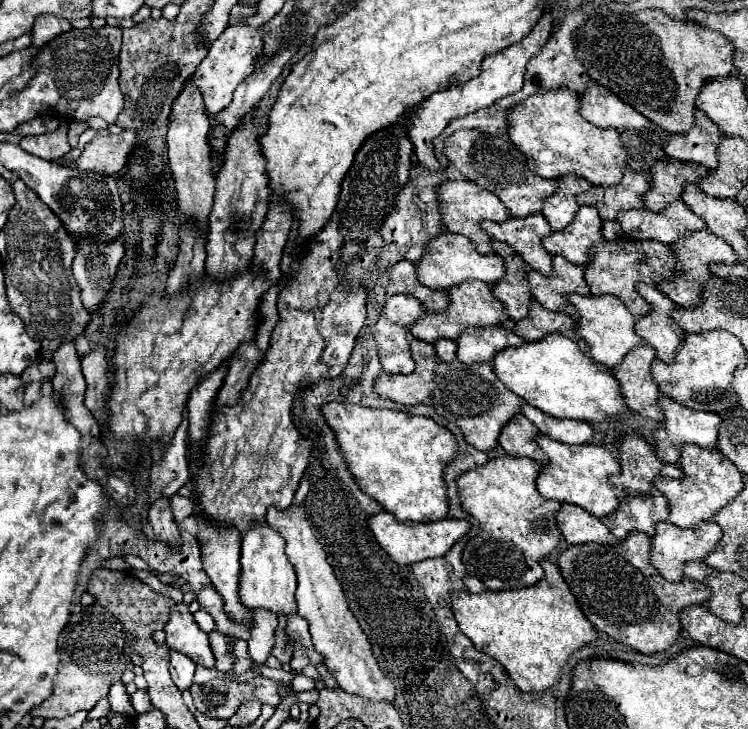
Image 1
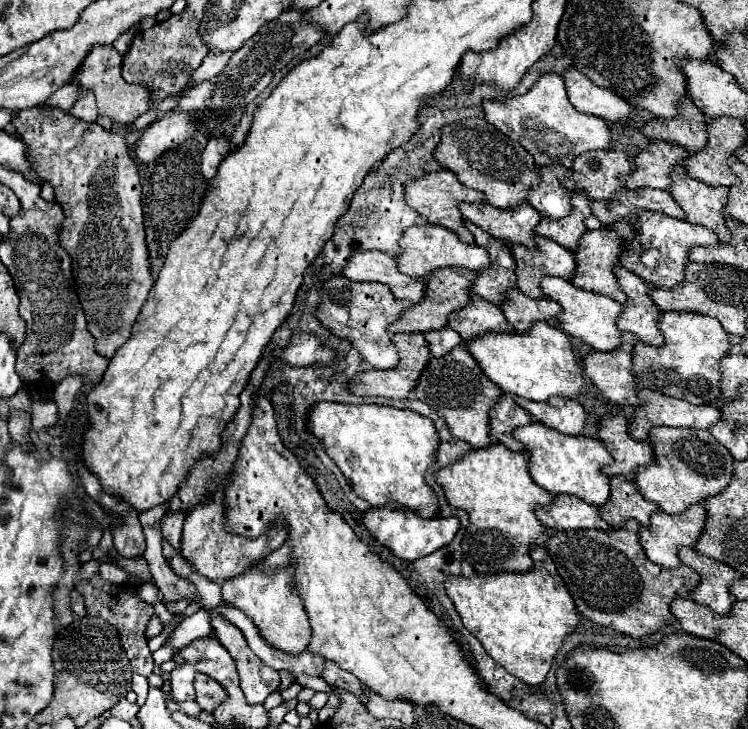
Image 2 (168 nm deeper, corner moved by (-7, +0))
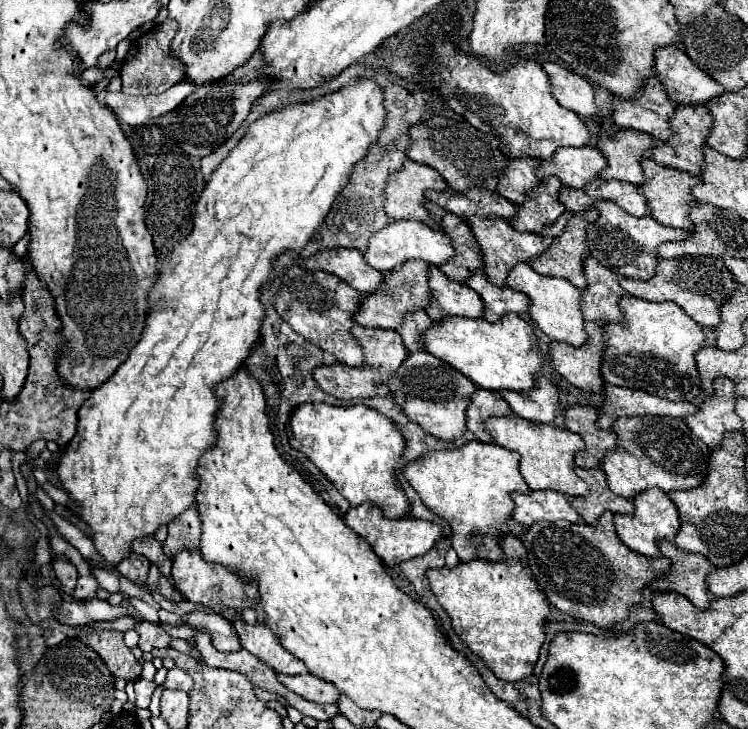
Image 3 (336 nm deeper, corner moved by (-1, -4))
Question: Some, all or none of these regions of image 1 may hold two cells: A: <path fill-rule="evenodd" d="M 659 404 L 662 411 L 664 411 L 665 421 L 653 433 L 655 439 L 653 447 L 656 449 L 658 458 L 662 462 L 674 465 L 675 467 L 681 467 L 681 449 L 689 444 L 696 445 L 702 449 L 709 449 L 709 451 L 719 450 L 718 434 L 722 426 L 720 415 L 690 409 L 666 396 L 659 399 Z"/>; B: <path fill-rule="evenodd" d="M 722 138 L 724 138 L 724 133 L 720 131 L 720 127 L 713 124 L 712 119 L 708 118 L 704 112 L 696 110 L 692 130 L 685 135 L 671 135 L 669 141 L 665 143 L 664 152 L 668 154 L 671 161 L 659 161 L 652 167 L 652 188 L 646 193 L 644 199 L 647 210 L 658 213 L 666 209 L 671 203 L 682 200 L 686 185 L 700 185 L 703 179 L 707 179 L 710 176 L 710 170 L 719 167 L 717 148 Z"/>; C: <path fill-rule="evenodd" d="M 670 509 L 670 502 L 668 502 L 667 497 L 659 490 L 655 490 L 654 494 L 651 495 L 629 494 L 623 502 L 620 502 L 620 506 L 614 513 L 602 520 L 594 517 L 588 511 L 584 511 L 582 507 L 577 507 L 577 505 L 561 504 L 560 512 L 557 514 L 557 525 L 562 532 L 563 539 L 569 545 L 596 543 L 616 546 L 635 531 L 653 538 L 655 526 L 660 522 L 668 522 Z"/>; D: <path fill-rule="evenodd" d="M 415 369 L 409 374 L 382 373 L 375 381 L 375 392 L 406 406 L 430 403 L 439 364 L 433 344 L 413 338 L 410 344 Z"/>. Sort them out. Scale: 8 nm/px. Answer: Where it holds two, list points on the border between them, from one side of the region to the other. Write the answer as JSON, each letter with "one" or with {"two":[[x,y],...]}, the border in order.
{"A":"one","B":{"two":[[671,160],[703,164],[709,170]]},"C":{"two":[[602,520],[601,522],[620,541]]},"D":"one"}

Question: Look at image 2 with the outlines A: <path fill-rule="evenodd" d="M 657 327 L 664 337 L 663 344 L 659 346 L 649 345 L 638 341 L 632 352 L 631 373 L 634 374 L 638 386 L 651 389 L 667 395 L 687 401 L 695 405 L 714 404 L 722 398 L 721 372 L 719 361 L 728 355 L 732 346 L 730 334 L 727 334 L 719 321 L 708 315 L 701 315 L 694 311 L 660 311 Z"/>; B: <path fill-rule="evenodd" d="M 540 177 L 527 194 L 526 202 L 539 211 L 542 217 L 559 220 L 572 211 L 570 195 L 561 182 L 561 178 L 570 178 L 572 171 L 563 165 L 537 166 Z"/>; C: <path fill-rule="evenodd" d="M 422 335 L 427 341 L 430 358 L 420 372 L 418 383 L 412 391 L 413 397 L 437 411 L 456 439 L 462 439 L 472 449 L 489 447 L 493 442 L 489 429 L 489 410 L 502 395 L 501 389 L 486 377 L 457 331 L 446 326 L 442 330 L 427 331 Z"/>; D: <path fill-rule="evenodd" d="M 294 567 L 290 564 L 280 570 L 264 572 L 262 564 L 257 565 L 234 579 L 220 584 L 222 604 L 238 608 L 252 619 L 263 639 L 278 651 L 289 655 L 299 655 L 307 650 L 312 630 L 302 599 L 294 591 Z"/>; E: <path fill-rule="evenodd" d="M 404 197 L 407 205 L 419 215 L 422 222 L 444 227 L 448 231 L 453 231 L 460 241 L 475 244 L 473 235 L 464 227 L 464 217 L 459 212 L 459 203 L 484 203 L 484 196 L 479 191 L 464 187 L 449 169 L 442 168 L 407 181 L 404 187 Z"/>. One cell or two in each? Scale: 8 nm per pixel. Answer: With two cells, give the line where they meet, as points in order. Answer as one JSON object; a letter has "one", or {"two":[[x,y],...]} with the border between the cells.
{"A":"one","B":"one","C":{"two":[[462,343],[454,346],[445,354],[430,356]]},"D":"one","E":"one"}

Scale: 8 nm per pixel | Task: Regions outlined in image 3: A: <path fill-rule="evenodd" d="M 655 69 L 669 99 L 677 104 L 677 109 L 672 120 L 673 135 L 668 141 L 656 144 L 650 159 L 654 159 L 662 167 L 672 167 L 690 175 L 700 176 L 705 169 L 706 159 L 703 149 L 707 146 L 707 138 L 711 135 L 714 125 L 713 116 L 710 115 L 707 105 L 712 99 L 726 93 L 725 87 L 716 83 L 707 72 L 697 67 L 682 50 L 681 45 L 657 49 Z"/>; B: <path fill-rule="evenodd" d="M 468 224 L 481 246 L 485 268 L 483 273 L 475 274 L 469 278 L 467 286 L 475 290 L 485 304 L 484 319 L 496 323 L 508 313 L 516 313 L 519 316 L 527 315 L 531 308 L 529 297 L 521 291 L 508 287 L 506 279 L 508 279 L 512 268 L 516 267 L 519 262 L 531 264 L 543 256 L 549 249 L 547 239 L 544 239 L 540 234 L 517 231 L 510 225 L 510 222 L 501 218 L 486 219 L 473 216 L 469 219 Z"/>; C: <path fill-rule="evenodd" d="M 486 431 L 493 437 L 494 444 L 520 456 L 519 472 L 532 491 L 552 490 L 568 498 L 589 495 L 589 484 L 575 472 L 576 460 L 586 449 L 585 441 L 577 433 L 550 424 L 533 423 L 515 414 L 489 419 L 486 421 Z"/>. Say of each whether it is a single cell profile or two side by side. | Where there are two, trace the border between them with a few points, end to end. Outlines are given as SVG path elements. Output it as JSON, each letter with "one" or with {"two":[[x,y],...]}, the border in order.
{"A":{"two":[[677,105],[692,105],[706,105]]},"B":{"two":[[483,273],[490,282],[498,286],[507,287]]},"C":"one"}

